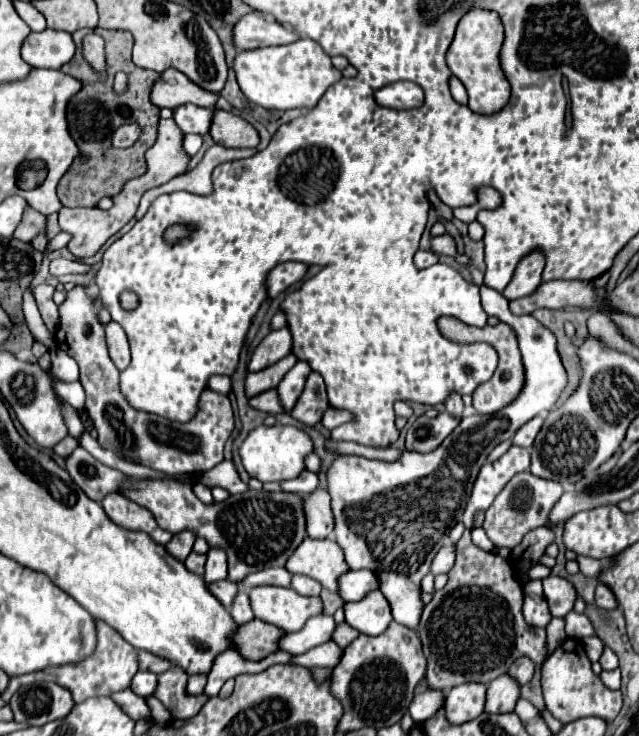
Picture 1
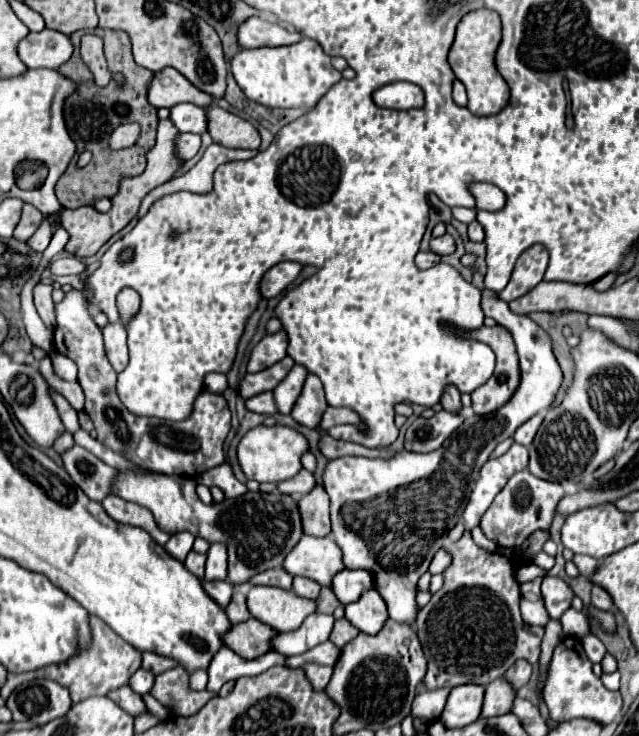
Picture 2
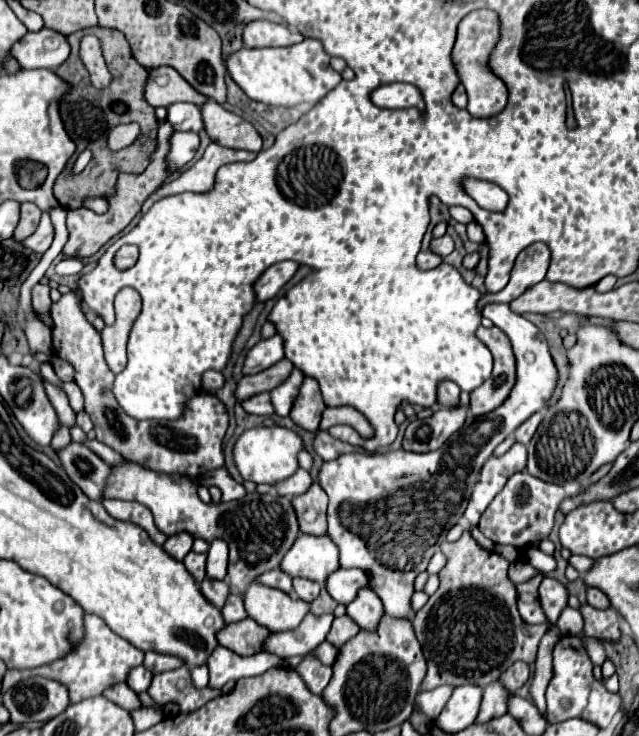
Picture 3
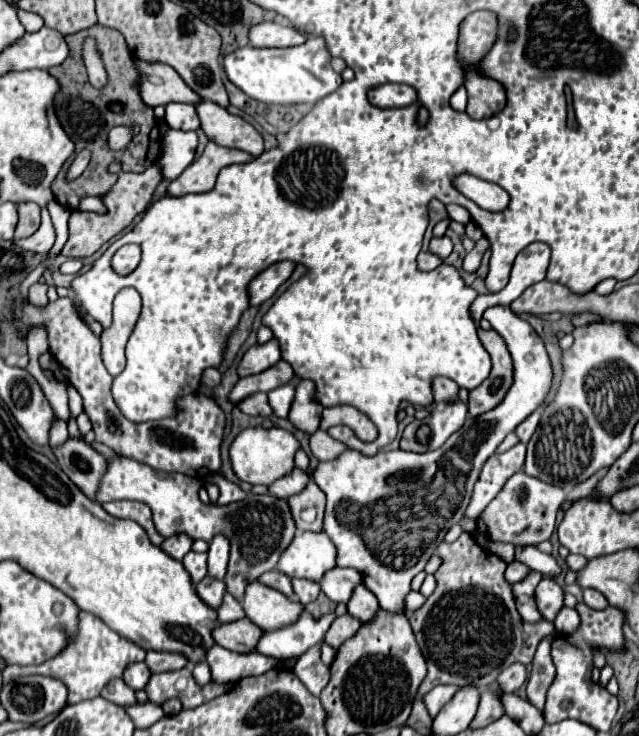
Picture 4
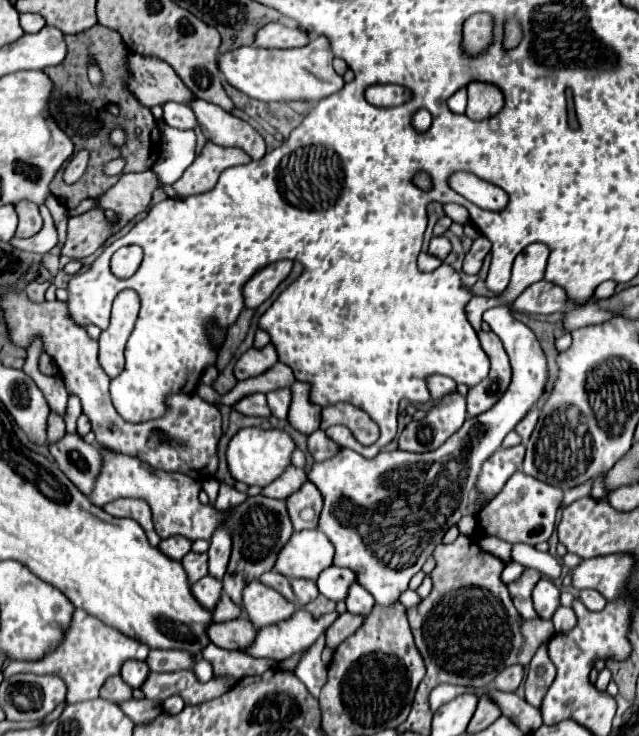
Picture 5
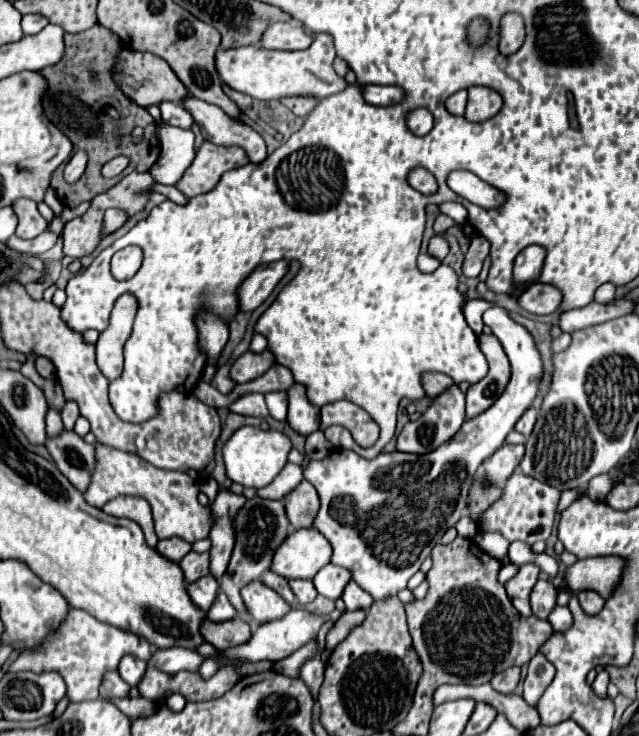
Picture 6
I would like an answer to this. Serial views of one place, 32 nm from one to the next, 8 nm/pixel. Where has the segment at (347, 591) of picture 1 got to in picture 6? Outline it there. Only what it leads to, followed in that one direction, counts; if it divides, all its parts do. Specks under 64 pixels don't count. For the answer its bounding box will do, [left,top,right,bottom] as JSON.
[312,564,348,598]

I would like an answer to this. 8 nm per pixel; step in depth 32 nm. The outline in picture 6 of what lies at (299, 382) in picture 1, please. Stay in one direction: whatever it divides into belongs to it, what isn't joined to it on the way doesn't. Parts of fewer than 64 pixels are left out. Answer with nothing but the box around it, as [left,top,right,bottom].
[266,392,288,420]

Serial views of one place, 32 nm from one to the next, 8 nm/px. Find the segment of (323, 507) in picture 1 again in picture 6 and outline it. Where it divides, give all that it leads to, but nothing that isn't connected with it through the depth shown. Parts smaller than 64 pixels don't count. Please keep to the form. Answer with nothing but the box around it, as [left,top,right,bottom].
[284,480,318,528]

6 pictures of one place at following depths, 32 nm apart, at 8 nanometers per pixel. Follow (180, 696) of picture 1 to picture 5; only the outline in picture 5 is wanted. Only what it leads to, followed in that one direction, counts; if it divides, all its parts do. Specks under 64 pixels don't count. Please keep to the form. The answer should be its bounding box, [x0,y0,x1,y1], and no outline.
[140,670,236,704]

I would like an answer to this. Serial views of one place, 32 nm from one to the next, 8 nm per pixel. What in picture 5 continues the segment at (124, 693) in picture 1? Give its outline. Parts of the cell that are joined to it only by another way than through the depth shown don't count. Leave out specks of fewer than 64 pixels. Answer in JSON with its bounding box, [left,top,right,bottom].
[100,676,132,702]

